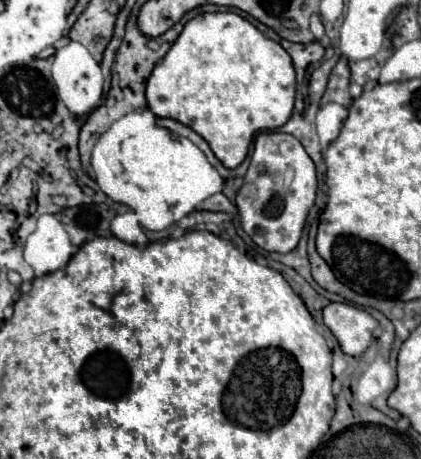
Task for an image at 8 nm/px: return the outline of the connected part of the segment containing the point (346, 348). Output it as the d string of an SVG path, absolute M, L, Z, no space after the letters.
M329 303L323 309L323 323L337 337L345 355L359 357L373 343L377 321L361 307L349 303Z

